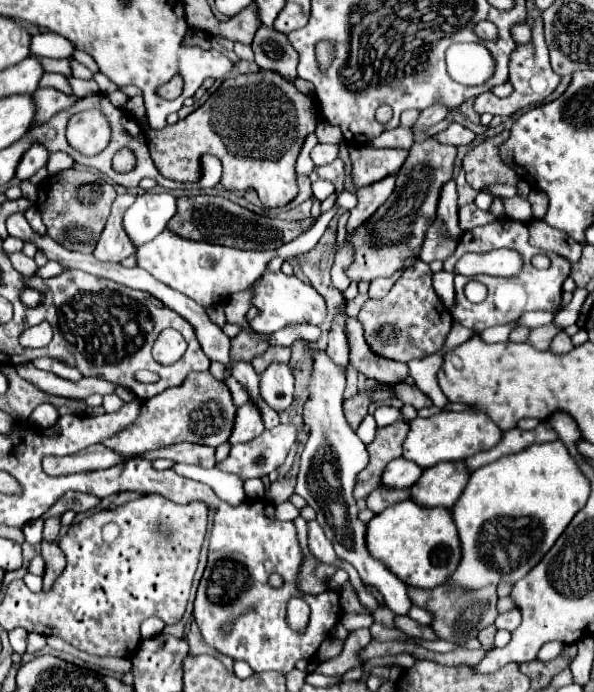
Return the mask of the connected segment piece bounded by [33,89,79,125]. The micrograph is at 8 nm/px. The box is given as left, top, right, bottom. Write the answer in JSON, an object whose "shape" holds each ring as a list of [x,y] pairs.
{"shape":[[[37,89],[33,95],[37,101],[37,125],[45,123],[53,113],[67,109],[69,105],[79,101],[79,97],[67,97],[57,89]]]}

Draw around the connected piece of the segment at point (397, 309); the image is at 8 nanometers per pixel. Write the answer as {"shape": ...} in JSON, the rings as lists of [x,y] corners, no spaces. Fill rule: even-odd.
{"shape":[[[417,261],[411,269],[403,273],[403,277],[383,299],[369,299],[361,307],[359,321],[365,331],[365,341],[375,355],[407,363],[411,359],[433,355],[441,349],[445,335],[451,329],[453,317],[445,309],[445,305],[441,305],[441,299],[433,291],[431,275],[433,271],[429,269],[429,265]]]}

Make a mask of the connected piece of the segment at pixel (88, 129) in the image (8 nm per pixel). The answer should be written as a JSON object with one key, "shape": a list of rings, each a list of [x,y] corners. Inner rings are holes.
{"shape":[[[99,109],[77,113],[77,121],[68,121],[68,143],[87,157],[101,153],[111,141],[111,125]]]}

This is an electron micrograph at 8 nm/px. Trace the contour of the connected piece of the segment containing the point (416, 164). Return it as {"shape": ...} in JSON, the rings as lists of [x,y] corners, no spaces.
{"shape":[[[433,137],[411,145],[409,157],[405,159],[403,167],[397,171],[395,191],[377,209],[377,213],[351,237],[353,247],[357,249],[357,257],[349,267],[349,279],[373,281],[377,277],[391,277],[397,269],[403,267],[403,261],[407,261],[413,253],[417,253],[417,249],[423,245],[429,225],[435,221],[441,187],[453,175],[455,157],[457,157],[457,147],[443,145]]]}

